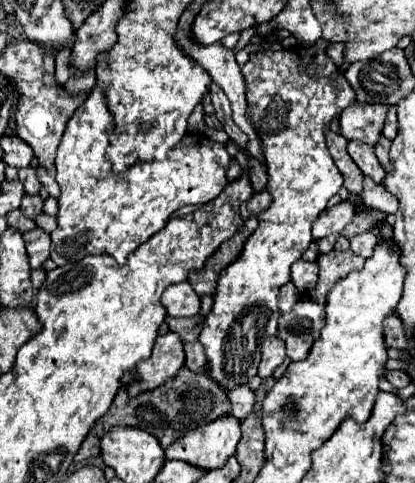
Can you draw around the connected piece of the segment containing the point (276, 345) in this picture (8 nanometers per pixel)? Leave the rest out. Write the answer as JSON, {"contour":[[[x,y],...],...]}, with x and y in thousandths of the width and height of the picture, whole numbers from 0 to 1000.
{"contour":[[[641,698],[631,710],[631,747],[622,756],[622,781],[651,785],[660,764],[684,747],[684,739],[684,706],[675,706],[670,698]]]}

